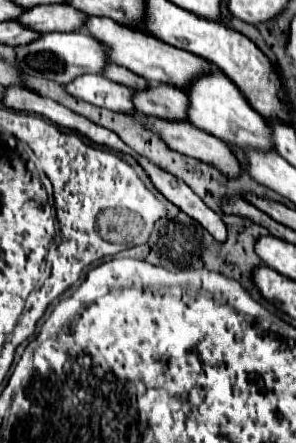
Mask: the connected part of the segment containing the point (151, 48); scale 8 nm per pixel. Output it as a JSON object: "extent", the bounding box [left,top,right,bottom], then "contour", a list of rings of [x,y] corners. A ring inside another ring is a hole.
{"extent":[81,16,211,90],"contour":[[[87,16],[81,30],[105,46],[105,54],[107,54],[109,62],[115,62],[117,66],[125,66],[127,70],[145,78],[149,84],[167,82],[167,84],[173,84],[183,90],[183,88],[187,88],[187,84],[191,84],[191,80],[195,76],[199,76],[201,72],[207,72],[211,68],[211,64],[207,60],[203,60],[191,52],[185,52],[181,48],[175,48],[167,42],[155,40],[155,36],[143,36],[143,32],[139,32],[139,30],[119,26],[119,22],[115,22],[111,18]]]}

